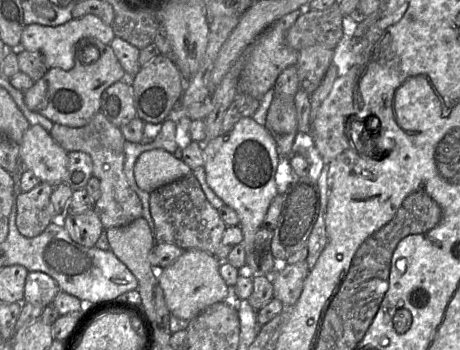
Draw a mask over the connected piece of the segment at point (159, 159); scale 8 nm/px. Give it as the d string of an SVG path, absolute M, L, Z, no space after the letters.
M161 149L142 153L134 168L137 185L148 193L183 178L191 172L192 169L182 160Z

